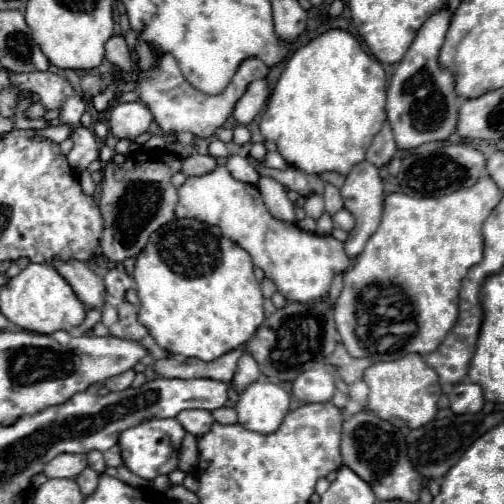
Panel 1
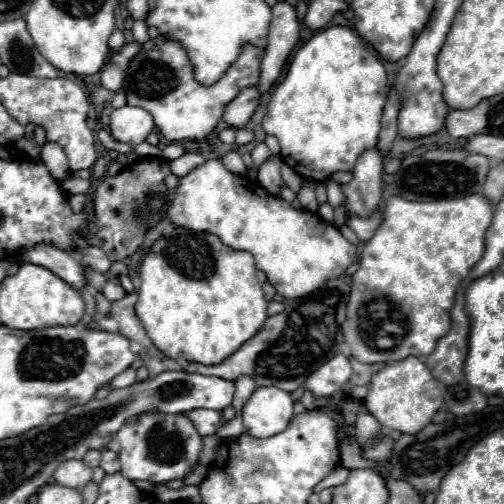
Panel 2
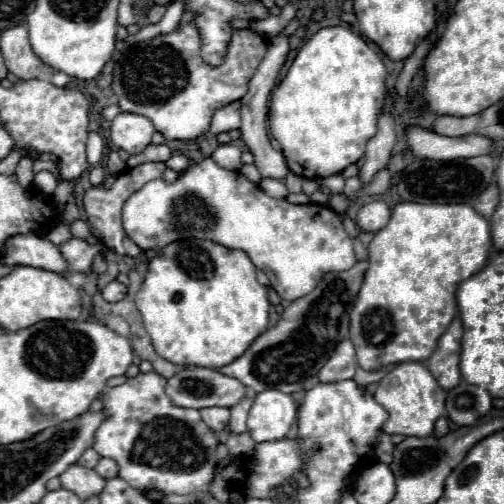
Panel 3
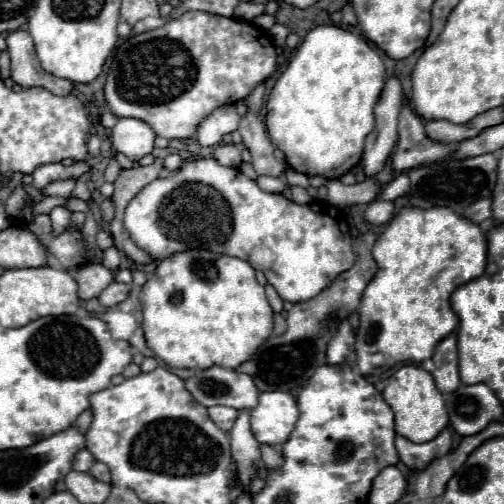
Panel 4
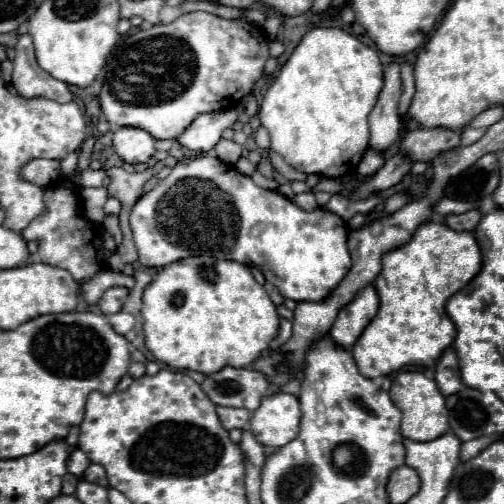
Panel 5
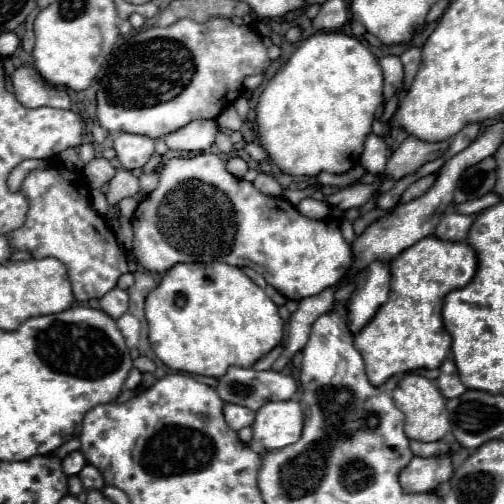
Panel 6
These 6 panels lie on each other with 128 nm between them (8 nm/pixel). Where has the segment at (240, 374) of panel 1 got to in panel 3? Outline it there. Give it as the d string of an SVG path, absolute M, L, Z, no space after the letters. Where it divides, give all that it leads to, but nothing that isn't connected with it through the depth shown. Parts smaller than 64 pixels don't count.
M250 390L244 396L244 400L240 400L230 408L230 432L246 432L246 416L252 406L252 400L254 400L254 392Z

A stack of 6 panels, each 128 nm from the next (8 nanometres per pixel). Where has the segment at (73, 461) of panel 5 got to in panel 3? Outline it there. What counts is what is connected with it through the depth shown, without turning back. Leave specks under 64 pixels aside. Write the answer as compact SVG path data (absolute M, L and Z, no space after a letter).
M88 448L88 450L80 456L78 464L84 466L84 468L94 468L94 466L98 464L98 460L100 460L100 454L98 454L94 448Z

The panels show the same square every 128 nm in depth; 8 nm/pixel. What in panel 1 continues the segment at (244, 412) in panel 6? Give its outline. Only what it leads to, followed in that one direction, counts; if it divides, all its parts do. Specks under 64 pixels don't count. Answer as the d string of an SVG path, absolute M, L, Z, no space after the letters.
M184 410L176 414L176 420L182 424L182 428L194 436L202 436L210 430L214 418L208 410Z

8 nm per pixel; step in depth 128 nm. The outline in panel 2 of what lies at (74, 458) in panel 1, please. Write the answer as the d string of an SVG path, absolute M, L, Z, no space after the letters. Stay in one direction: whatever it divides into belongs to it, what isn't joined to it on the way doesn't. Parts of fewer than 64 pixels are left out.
M64 460L54 472L54 480L68 488L82 488L90 480L100 482L102 478L104 478L102 468L90 468L82 460Z

